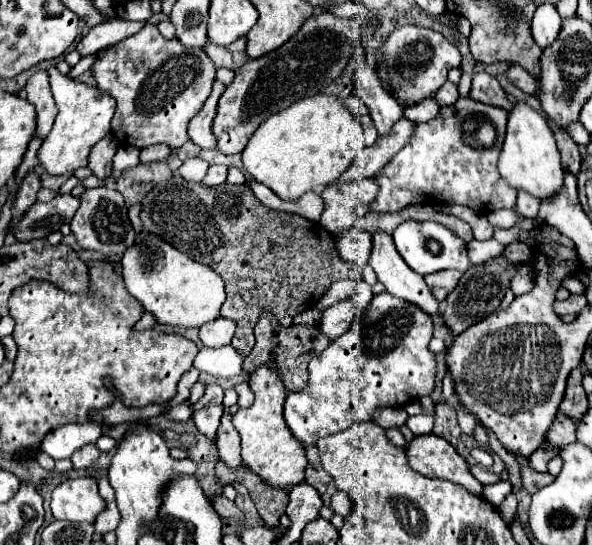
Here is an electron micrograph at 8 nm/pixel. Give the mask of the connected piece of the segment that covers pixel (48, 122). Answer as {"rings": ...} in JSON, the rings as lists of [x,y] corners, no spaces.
{"rings":[[[46,71],[34,73],[28,79],[26,93],[28,93],[28,101],[36,107],[36,113],[38,113],[36,137],[44,139],[50,133],[50,129],[52,129],[52,121],[56,119],[56,103],[54,103],[54,97],[50,93],[48,73]]]}

